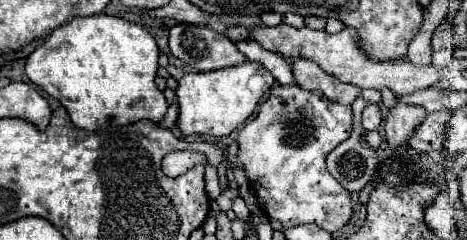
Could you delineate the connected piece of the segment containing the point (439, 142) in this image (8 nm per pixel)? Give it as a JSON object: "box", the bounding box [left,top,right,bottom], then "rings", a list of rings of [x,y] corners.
{"box":[409,111,451,151],"rings":[[[449,111],[427,113],[423,125],[417,127],[409,145],[417,151],[445,151],[445,135],[447,135],[447,119],[451,117]]]}

